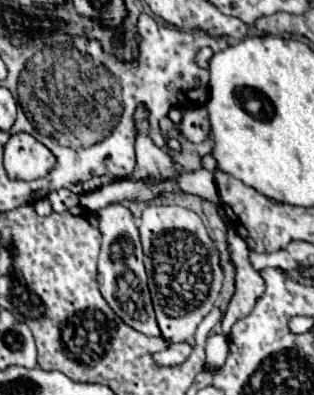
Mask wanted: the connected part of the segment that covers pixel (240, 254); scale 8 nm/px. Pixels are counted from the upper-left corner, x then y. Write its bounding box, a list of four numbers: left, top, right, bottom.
[221,226,265,336]

